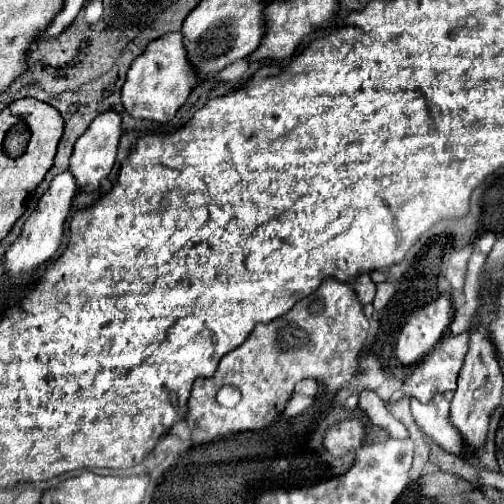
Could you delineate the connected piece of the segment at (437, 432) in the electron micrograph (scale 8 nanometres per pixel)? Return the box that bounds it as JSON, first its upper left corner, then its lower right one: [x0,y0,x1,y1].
[412,399,462,455]

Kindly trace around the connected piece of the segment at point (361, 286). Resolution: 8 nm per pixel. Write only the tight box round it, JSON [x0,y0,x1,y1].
[352,273,376,305]

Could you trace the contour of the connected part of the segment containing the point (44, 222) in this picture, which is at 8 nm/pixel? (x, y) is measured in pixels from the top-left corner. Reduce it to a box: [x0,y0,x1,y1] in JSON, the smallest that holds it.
[4,171,76,283]

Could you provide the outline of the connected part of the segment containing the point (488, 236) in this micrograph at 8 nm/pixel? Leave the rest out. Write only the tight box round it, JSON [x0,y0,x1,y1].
[478,231,496,255]

